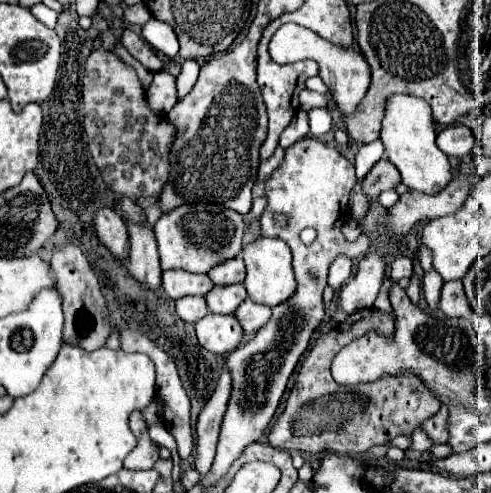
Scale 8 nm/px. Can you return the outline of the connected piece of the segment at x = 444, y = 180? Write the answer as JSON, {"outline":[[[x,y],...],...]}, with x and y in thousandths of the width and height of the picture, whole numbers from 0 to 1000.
{"outline":[[[823,191],[798,195],[790,203],[786,235],[778,243],[774,284],[786,300],[786,320],[815,345],[819,369],[835,385],[851,385],[859,394],[888,394],[921,365],[912,316],[888,300],[884,247],[876,235],[876,219],[864,203]]]}

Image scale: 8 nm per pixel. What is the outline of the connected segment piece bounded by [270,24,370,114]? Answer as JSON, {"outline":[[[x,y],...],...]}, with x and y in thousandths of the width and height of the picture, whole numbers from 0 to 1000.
{"outline":[[[578,49],[574,57],[566,57],[566,65],[550,81],[550,114],[566,130],[603,126],[611,118],[644,122],[652,158],[668,174],[688,223],[701,231],[709,231],[709,227],[717,227],[717,219],[725,219],[725,207],[733,207],[741,199],[741,191],[754,174],[754,134],[729,97],[721,97],[721,93],[701,97],[701,93],[672,89],[672,85],[656,81],[648,69],[640,69],[635,61],[607,53],[607,49]]]}

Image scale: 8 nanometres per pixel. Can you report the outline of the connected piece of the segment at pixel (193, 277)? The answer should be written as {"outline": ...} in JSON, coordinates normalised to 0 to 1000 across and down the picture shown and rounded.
{"outline":[[[334,548],[330,584],[350,609],[363,609],[391,596],[415,600],[436,584],[436,576],[420,556],[387,556],[379,548]]]}

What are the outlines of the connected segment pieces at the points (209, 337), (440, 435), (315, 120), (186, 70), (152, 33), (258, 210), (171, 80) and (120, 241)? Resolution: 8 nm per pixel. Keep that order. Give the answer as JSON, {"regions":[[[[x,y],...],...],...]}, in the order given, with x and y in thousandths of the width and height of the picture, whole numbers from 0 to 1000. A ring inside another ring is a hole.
{"regions":[[[[420,637],[399,653],[399,682],[411,706],[432,718],[464,718],[485,706],[493,694],[493,661],[481,641],[456,637]]],[[[900,819],[900,828],[872,848],[859,868],[868,876],[868,884],[884,897],[884,901],[904,901],[912,892],[912,876],[908,876],[908,856],[912,856],[912,828]]],[[[640,219],[627,227],[631,239],[631,272],[635,276],[660,276],[668,272],[680,256],[676,256],[676,235],[664,219]]],[[[379,122],[371,130],[371,142],[367,142],[367,154],[363,154],[363,178],[367,178],[367,199],[383,187],[383,178],[391,178],[399,170],[399,158],[403,158],[403,126],[395,122]]],[[[305,37],[289,57],[289,73],[314,101],[338,110],[350,122],[363,118],[363,101],[367,101],[363,97],[363,77],[342,49],[334,49],[326,41],[318,45],[318,37]]],[[[525,398],[525,402],[517,402],[517,418],[513,418],[513,426],[509,426],[509,434],[497,442],[497,450],[505,454],[505,450],[513,450],[517,442],[530,442],[530,434],[538,430],[538,422],[542,422],[542,398]]],[[[342,142],[314,146],[310,170],[301,178],[301,211],[318,219],[318,227],[346,227],[346,219],[358,211],[363,187],[358,187],[358,154]]],[[[208,422],[204,438],[196,438],[196,475],[204,491],[224,503],[224,511],[248,527],[261,527],[261,467],[253,446],[236,434],[236,426]]]]}

